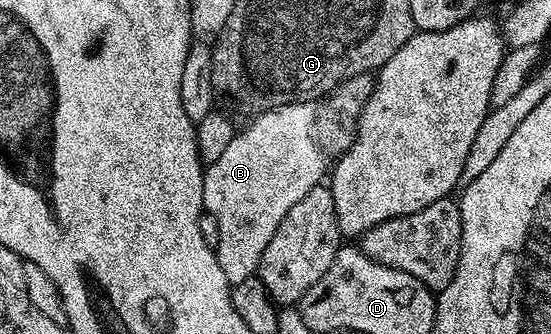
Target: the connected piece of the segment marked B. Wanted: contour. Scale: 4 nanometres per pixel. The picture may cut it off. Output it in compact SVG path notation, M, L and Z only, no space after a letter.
M306 102L289 104L253 117L247 123L250 125L228 142L224 154L220 154L216 162L205 165L202 206L205 215L214 219L214 228L218 231L214 253L220 262L220 270L224 270L224 278L228 278L231 286L256 275L260 258L264 258L264 249L268 242L272 242L272 234L276 234L280 222L284 222L284 214L288 214L288 210L296 206L308 190L319 187L327 175L328 156L316 139L316 112L310 108L313 107Z

